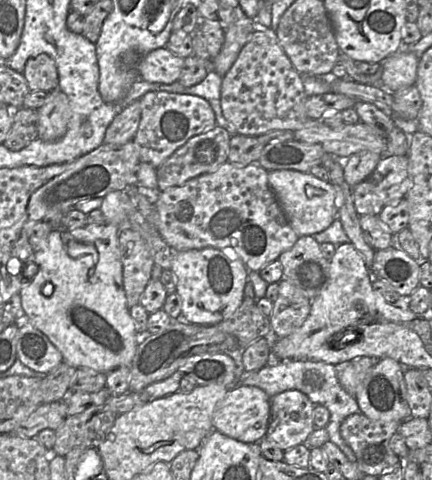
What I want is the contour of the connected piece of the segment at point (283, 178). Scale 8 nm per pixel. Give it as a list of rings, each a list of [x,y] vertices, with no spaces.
[[[282,169],[268,171],[268,182],[288,222],[299,237],[324,231],[338,216],[336,188],[329,181],[320,180],[309,172]]]

